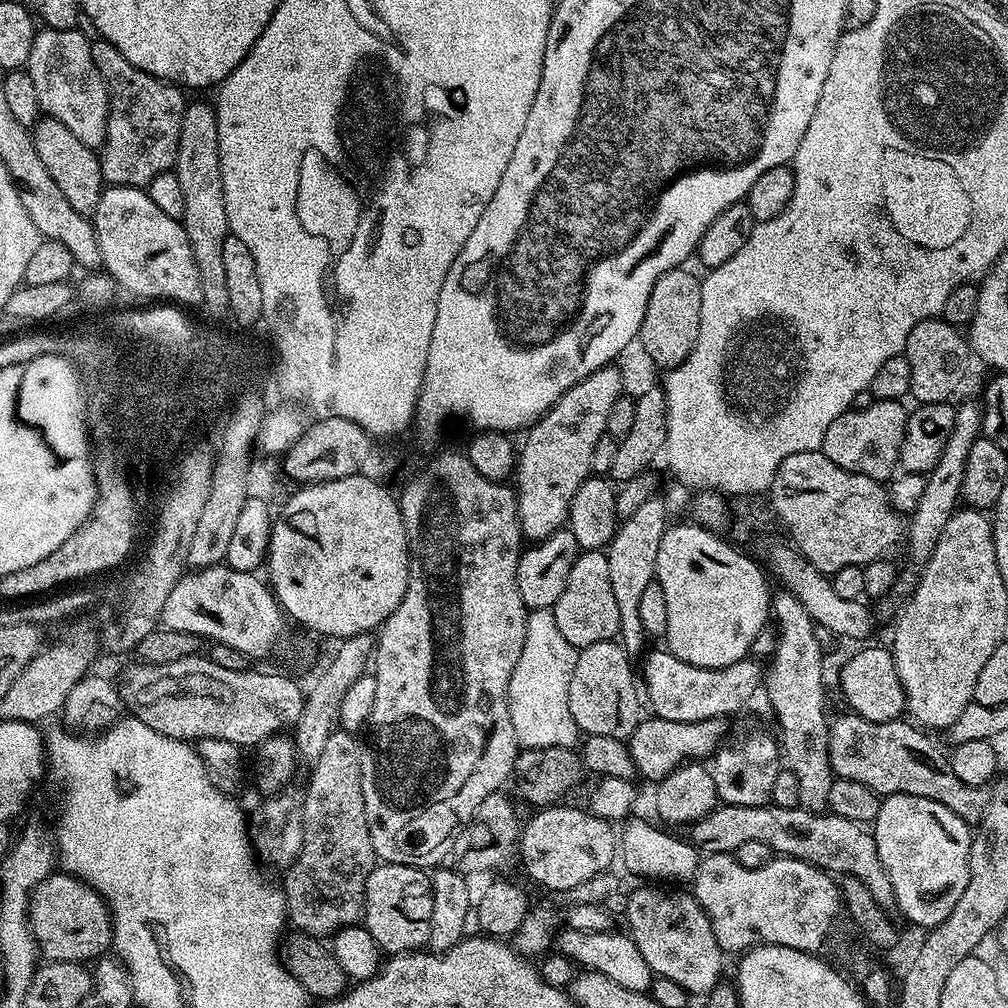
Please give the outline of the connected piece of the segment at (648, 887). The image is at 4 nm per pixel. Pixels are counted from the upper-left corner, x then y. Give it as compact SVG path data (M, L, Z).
M646 882L629 891L627 910L628 932L646 960L653 975L668 978L682 986L689 995L707 995L721 979L724 953L717 946L712 923L689 891L672 886Z

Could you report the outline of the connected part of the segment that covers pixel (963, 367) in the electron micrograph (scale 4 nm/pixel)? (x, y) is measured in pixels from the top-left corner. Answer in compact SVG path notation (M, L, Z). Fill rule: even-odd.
M933 318L918 322L914 330L910 330L910 338L906 342L903 356L910 366L910 396L916 399L917 405L943 404L956 392L956 387L964 380L968 372L968 356L970 357L970 345L962 335L961 329L955 324L947 324L943 318Z

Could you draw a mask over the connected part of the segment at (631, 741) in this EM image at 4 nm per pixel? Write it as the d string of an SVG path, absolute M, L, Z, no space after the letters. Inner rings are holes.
M653 715L652 720L641 719L634 734L628 737L626 743L634 758L637 773L641 777L659 782L680 767L689 762L700 762L711 757L716 749L721 747L724 736L723 719L703 720L702 722L670 722L661 716Z

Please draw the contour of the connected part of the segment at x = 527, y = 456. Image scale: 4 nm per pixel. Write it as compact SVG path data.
M615 366L600 368L582 382L578 382L556 405L527 429L524 448L519 449L514 473L516 514L523 539L528 542L545 540L565 527L570 502L578 486L593 475L590 457L598 438L606 435L606 418L624 391L622 378Z

